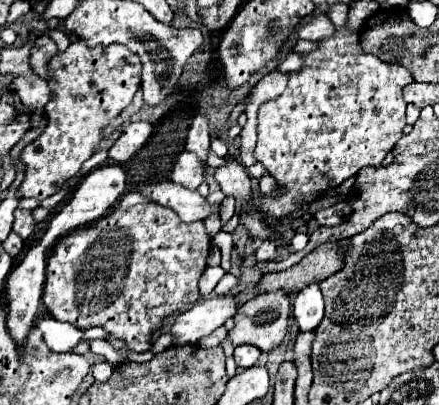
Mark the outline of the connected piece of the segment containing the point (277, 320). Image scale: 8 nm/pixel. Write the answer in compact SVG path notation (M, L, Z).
M266 292L258 294L256 298L244 302L236 316L234 316L234 328L228 332L228 340L232 346L242 346L242 344L252 344L260 348L262 352L272 350L282 342L288 330L288 316L290 316L290 298L286 292Z

